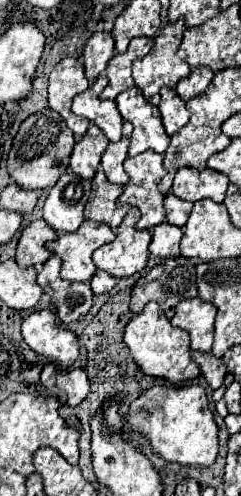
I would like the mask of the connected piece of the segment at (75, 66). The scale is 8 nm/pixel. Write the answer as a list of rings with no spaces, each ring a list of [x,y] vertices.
[[[64,58],[60,60],[54,70],[50,72],[50,82],[48,82],[48,104],[54,112],[58,112],[64,120],[66,126],[74,132],[76,138],[84,136],[90,122],[82,116],[76,116],[70,106],[72,98],[78,92],[84,92],[88,88],[88,80],[84,76],[84,66],[76,58]]]

